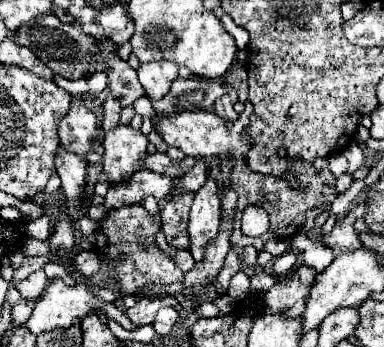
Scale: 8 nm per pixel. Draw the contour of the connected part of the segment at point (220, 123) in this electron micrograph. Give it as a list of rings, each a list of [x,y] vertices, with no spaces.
[[[246,101],[244,108],[244,114],[236,120],[236,122],[226,122],[222,120],[220,116],[216,116],[214,112],[178,112],[174,116],[166,116],[162,112],[156,112],[154,118],[158,120],[156,124],[156,132],[162,136],[162,140],[168,144],[168,146],[176,146],[180,148],[186,156],[192,156],[192,158],[206,158],[206,156],[218,156],[218,154],[232,154],[234,158],[244,158],[246,152],[250,150],[250,144],[246,138],[240,136],[240,132],[248,126],[250,122],[250,115],[253,112],[253,106],[250,101]]]

